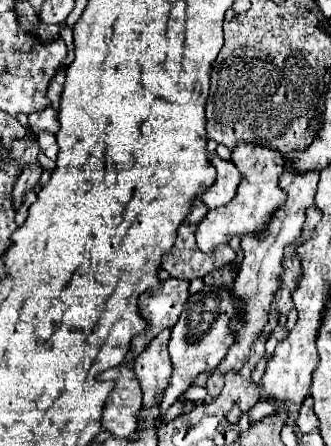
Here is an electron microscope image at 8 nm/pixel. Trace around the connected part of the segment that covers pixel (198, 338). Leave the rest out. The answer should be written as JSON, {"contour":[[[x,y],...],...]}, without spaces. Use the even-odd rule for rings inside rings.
{"contour":[[[206,285],[200,293],[192,295],[186,301],[186,307],[178,319],[178,323],[174,325],[172,331],[172,339],[168,343],[168,353],[170,353],[170,361],[172,361],[172,377],[170,377],[170,389],[166,389],[164,393],[164,401],[160,404],[160,417],[156,420],[158,428],[162,423],[162,415],[166,413],[168,407],[194,383],[194,379],[204,373],[214,369],[224,355],[228,353],[228,347],[234,341],[234,335],[230,331],[230,319],[234,309],[240,307],[240,301],[232,299],[230,291],[226,289],[218,289],[218,287],[210,287]]]}

